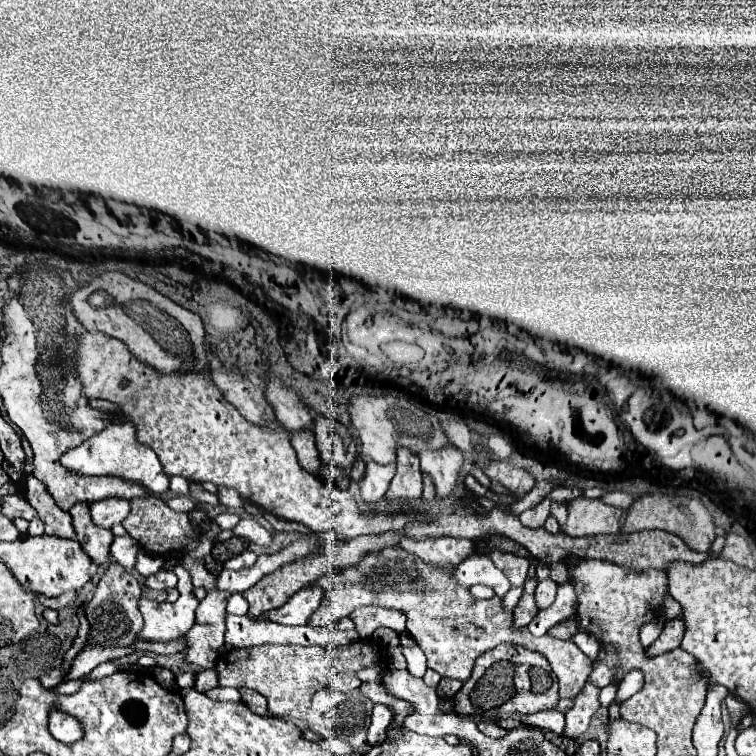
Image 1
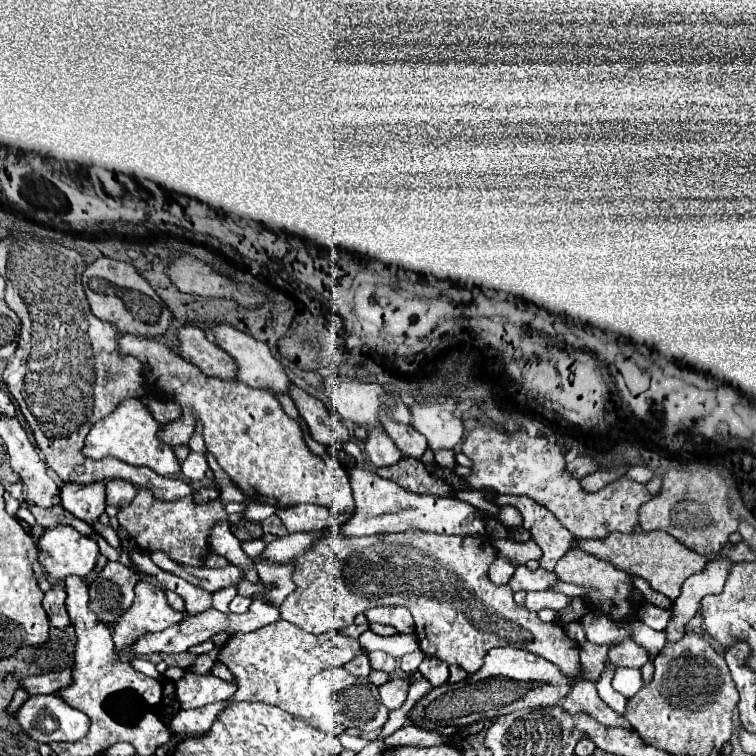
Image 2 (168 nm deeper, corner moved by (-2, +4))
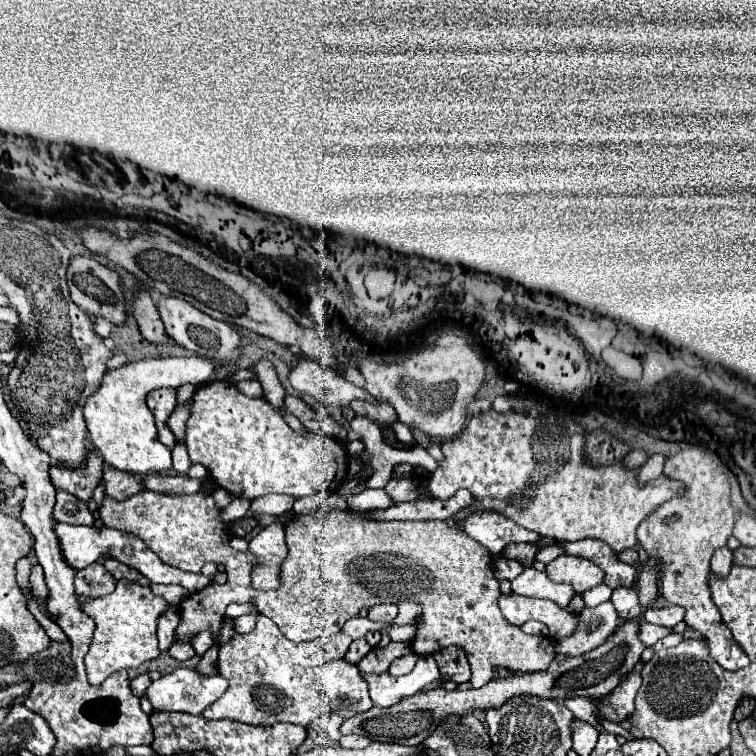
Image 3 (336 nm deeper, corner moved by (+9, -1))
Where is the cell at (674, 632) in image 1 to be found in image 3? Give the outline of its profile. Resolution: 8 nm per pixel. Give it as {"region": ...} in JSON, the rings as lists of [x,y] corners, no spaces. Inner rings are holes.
{"region":[[[719,547],[713,553],[713,571],[723,577],[723,575],[729,573],[731,565],[733,565],[733,551],[727,549],[727,547]]]}

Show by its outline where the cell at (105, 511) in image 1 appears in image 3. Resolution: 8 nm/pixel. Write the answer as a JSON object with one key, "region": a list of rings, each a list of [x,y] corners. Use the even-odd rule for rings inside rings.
{"region":[[[107,467],[103,473],[103,483],[105,483],[105,495],[113,499],[127,499],[139,491],[145,489],[143,485],[145,475],[135,475],[135,473],[125,473],[113,467]]]}

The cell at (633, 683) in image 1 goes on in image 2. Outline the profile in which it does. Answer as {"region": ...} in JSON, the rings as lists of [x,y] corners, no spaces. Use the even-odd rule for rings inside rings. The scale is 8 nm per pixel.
{"region":[[[638,618],[630,622],[632,626],[632,638],[636,644],[640,644],[642,648],[648,650],[650,660],[654,660],[658,656],[658,652],[662,650],[662,646],[666,644],[666,632],[658,632],[658,630],[650,630],[644,622],[640,622]]]}

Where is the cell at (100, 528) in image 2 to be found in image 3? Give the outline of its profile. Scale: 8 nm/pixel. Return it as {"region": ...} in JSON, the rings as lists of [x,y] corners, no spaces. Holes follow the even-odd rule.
{"region":[[[57,489],[57,503],[53,509],[55,521],[69,525],[93,525],[93,515],[87,509],[87,503],[77,499],[65,489]]]}

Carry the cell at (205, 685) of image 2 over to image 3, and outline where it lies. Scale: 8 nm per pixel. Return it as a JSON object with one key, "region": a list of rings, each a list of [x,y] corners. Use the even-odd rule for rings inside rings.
{"region":[[[175,669],[161,679],[153,681],[147,689],[147,697],[155,711],[179,711],[189,715],[201,715],[209,705],[213,705],[223,693],[227,691],[227,681],[215,673],[215,675],[203,675],[195,669]]]}

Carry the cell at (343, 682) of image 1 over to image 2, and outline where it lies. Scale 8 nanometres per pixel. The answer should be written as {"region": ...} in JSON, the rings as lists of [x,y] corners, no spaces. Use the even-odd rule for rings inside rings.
{"region":[[[366,652],[360,654],[360,656],[356,656],[356,660],[350,660],[344,668],[346,668],[350,674],[358,676],[358,678],[366,678],[366,676],[370,674],[370,664],[368,664]]]}

